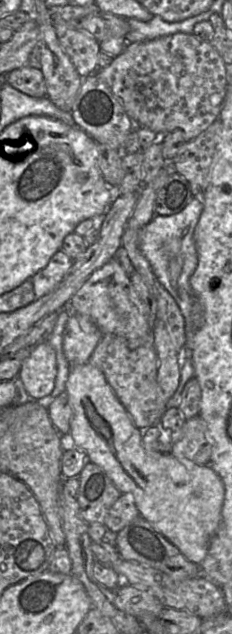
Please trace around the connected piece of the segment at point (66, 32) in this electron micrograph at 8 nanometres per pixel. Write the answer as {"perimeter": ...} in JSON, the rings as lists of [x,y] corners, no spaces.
{"perimeter":[[[54,16],[53,25],[64,52],[81,77],[98,69],[99,41],[83,31],[73,29],[60,17]]]}

